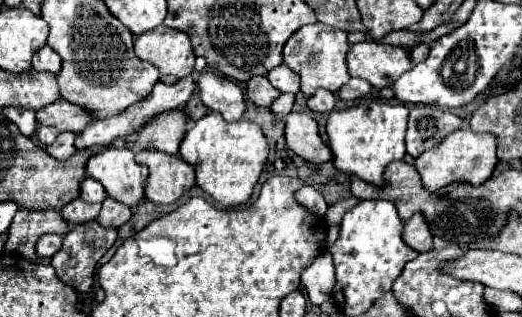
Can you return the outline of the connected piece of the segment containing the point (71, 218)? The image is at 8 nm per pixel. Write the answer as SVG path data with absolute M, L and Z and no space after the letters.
M82 198L72 200L70 204L66 204L66 206L60 210L62 218L64 218L68 224L74 224L74 226L84 224L84 222L90 222L90 220L96 220L98 212L100 212L100 204L88 204L88 202L84 202Z

